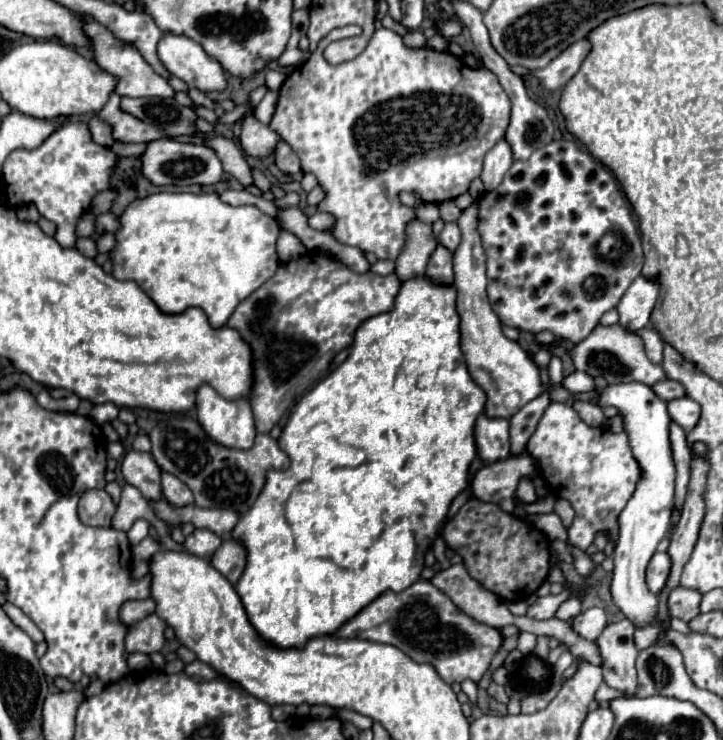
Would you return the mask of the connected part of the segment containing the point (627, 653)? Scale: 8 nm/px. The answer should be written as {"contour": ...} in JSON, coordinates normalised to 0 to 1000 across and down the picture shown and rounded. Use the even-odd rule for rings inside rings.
{"contour":[[[859,836],[840,845],[826,864],[826,874],[834,891],[834,920],[864,939],[878,939],[884,931],[878,901],[884,877],[878,872],[876,855],[878,845],[873,845],[867,836]]]}

